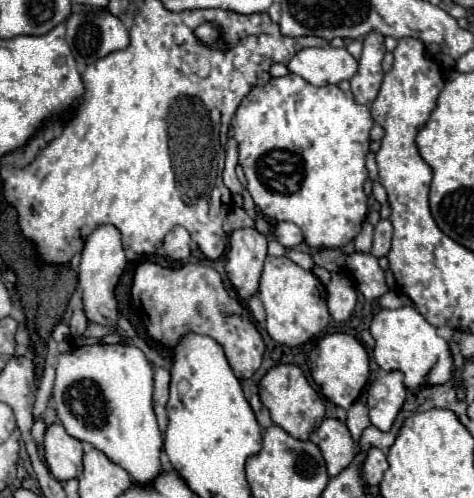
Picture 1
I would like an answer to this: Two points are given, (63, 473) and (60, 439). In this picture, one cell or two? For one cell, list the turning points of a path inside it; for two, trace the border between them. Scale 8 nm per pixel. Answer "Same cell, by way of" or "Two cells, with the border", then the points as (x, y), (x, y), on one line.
Same cell, by way of (62, 456)

